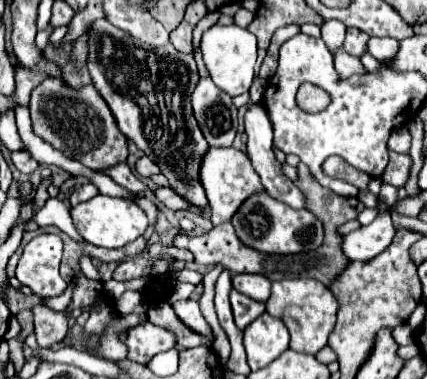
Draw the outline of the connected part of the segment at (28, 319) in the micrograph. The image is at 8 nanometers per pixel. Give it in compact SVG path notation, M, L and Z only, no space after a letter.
M22 310L16 318L18 318L20 326L22 326L22 336L20 338L26 338L32 332L32 312L30 310Z

